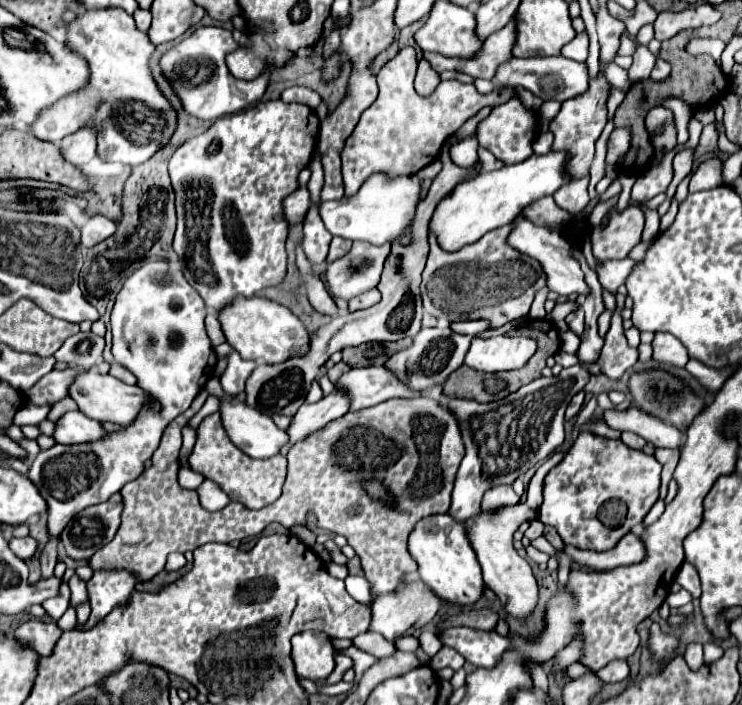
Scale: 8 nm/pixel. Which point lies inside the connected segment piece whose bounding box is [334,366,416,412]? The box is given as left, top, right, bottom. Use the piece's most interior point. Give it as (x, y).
(364, 387)

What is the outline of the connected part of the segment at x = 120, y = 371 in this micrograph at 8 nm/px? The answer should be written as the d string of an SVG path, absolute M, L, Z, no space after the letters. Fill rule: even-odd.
M112 364L112 366L110 366L110 374L126 384L136 385L136 378L134 378L126 368L120 368L118 364Z

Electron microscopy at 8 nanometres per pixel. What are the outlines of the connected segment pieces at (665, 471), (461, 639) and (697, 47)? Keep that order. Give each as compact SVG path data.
M656 448L654 450L654 458L662 464L662 484L660 484L660 498L666 496L666 488L668 488L668 482L672 480L672 474L674 474L674 468L678 464L678 458L680 458L680 450L668 450L668 448Z
M448 628L440 634L442 644L458 650L476 667L493 668L508 650L508 638L498 632L480 632L472 628Z
M692 38L686 44L688 54L710 54L717 63L721 62L720 56L726 47L726 43L718 38Z

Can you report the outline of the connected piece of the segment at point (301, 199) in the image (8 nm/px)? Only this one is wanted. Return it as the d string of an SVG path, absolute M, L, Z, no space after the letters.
M300 186L296 192L292 192L286 200L284 200L284 214L288 218L288 224L296 224L302 222L306 216L306 210L310 206L310 192L306 186Z

